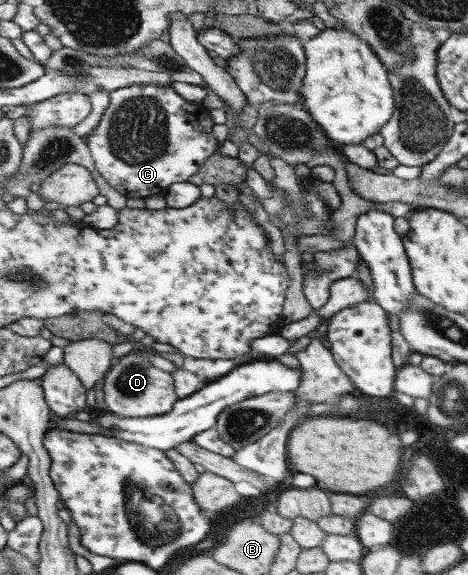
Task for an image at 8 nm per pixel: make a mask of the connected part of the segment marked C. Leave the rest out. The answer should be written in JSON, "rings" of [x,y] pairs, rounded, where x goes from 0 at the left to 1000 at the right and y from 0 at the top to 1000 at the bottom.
{"rings":[[[291,146],[269,151],[252,153],[237,162],[237,177],[224,186],[224,198],[220,200],[214,217],[186,238],[188,252],[192,254],[194,268],[205,282],[205,296],[222,310],[222,313],[241,327],[250,336],[267,343],[295,343],[301,346],[314,341],[340,339],[359,330],[368,322],[382,317],[402,317],[402,313],[425,299],[432,285],[438,283],[449,271],[464,266],[470,247],[455,233],[455,219],[459,219],[457,203],[451,202],[447,190],[434,186],[429,179],[408,177],[393,172],[368,150],[357,148],[321,148],[321,146]]]}

